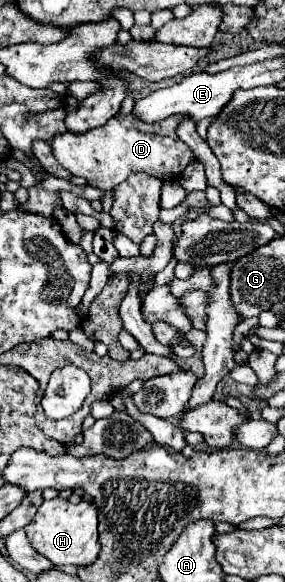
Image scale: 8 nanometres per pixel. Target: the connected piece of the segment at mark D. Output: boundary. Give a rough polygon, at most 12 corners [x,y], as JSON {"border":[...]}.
{"border":[[115,116],[51,140],[57,162],[113,190],[131,172],[175,180],[193,152],[183,116]]}

